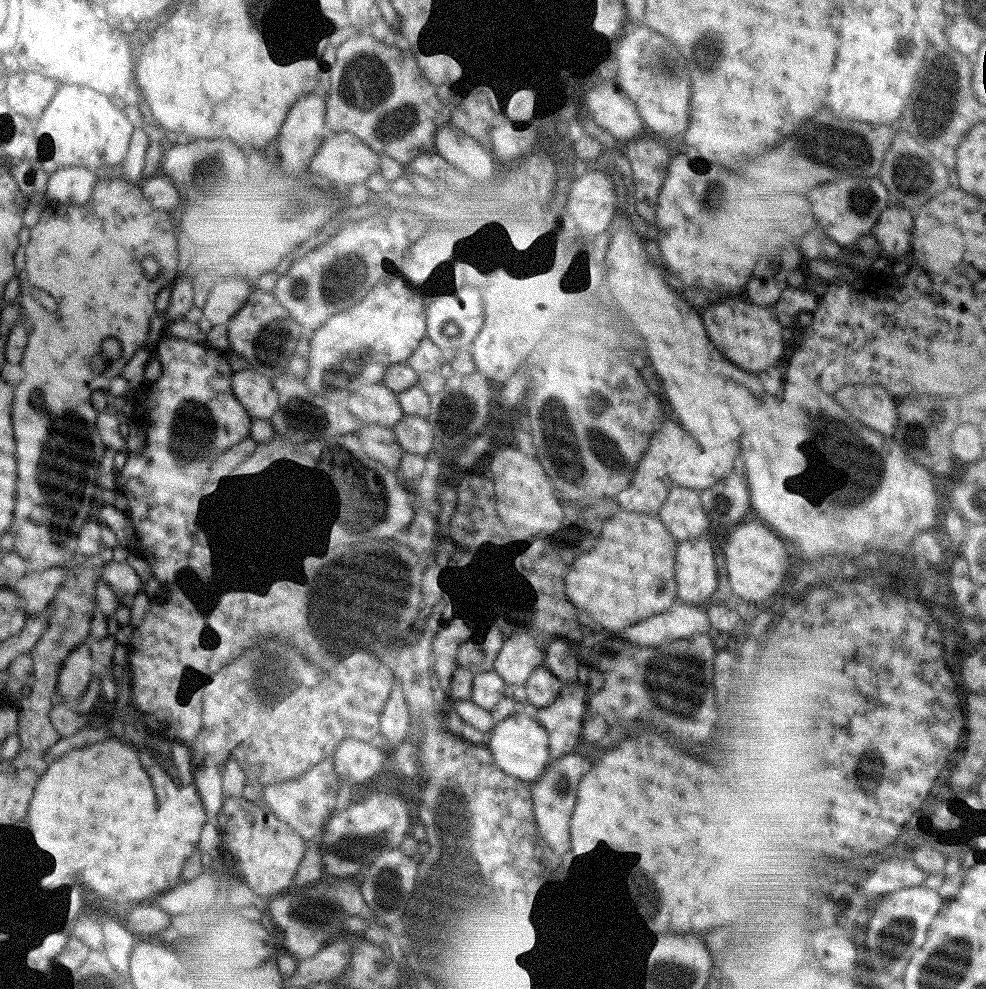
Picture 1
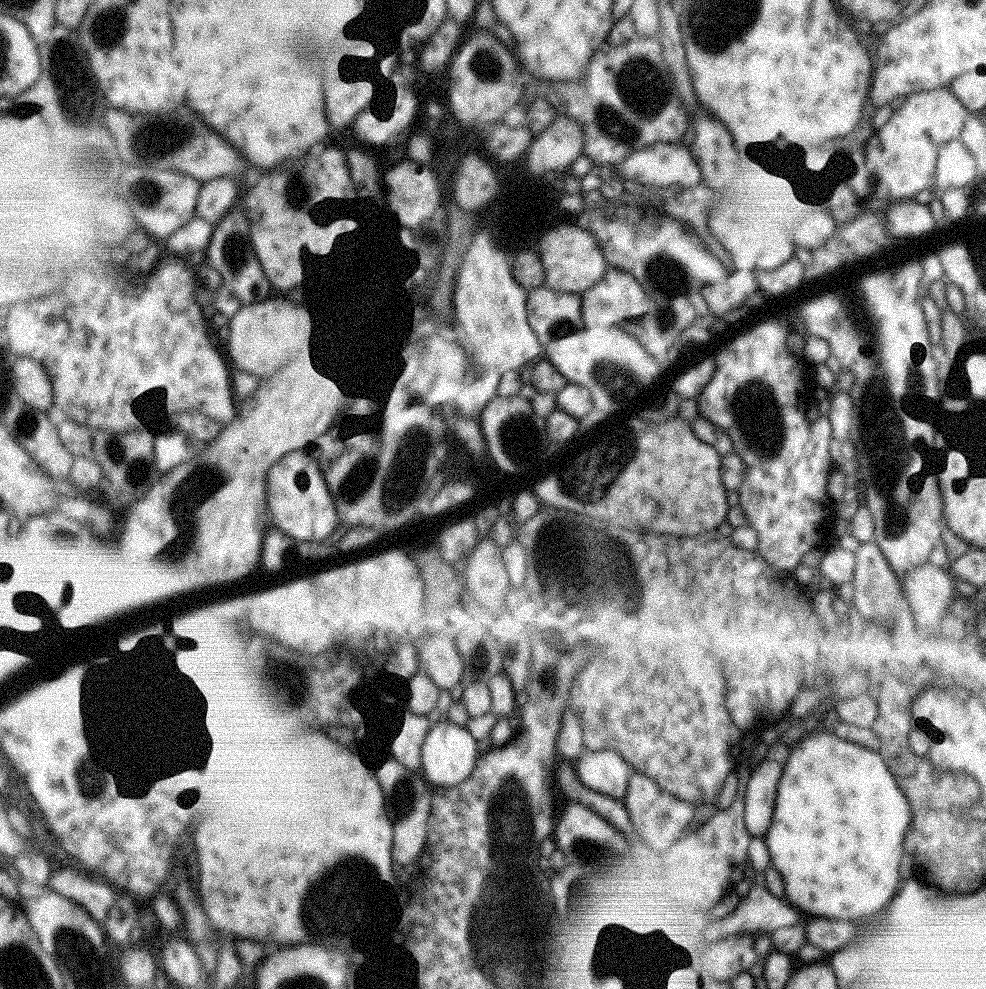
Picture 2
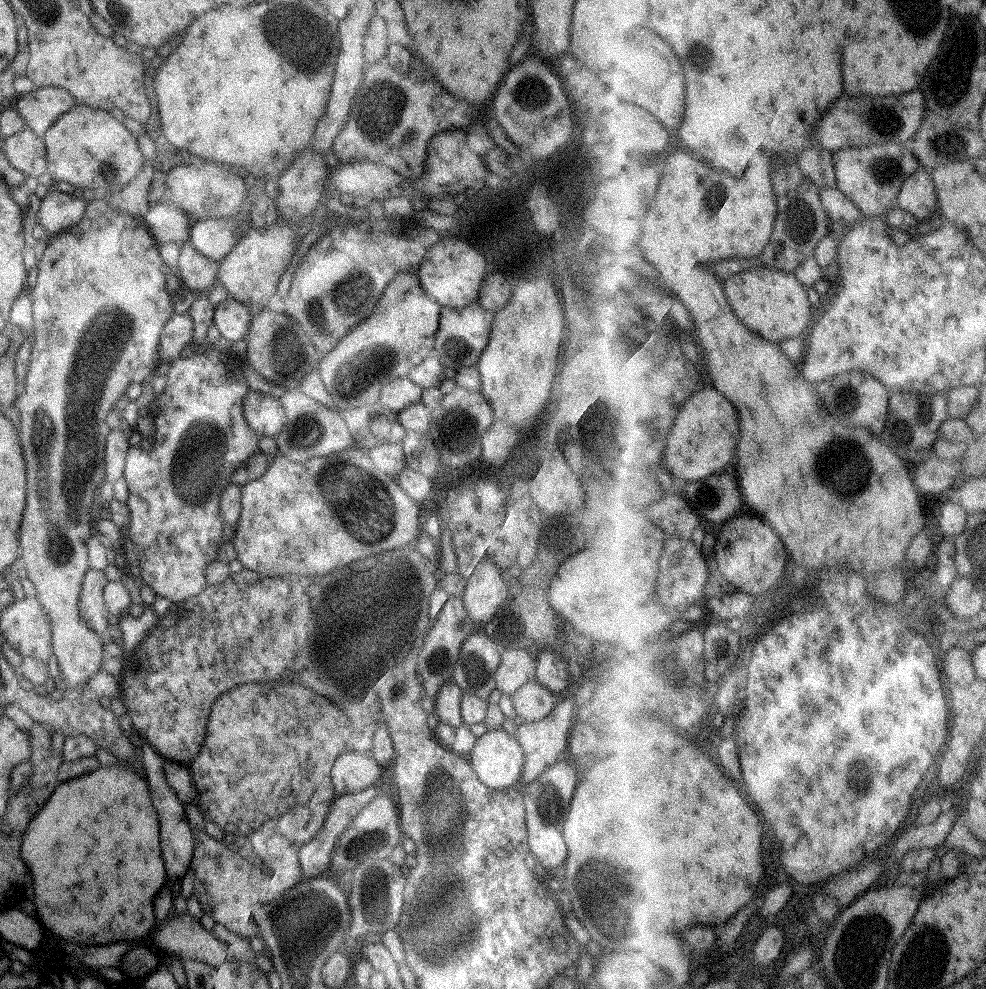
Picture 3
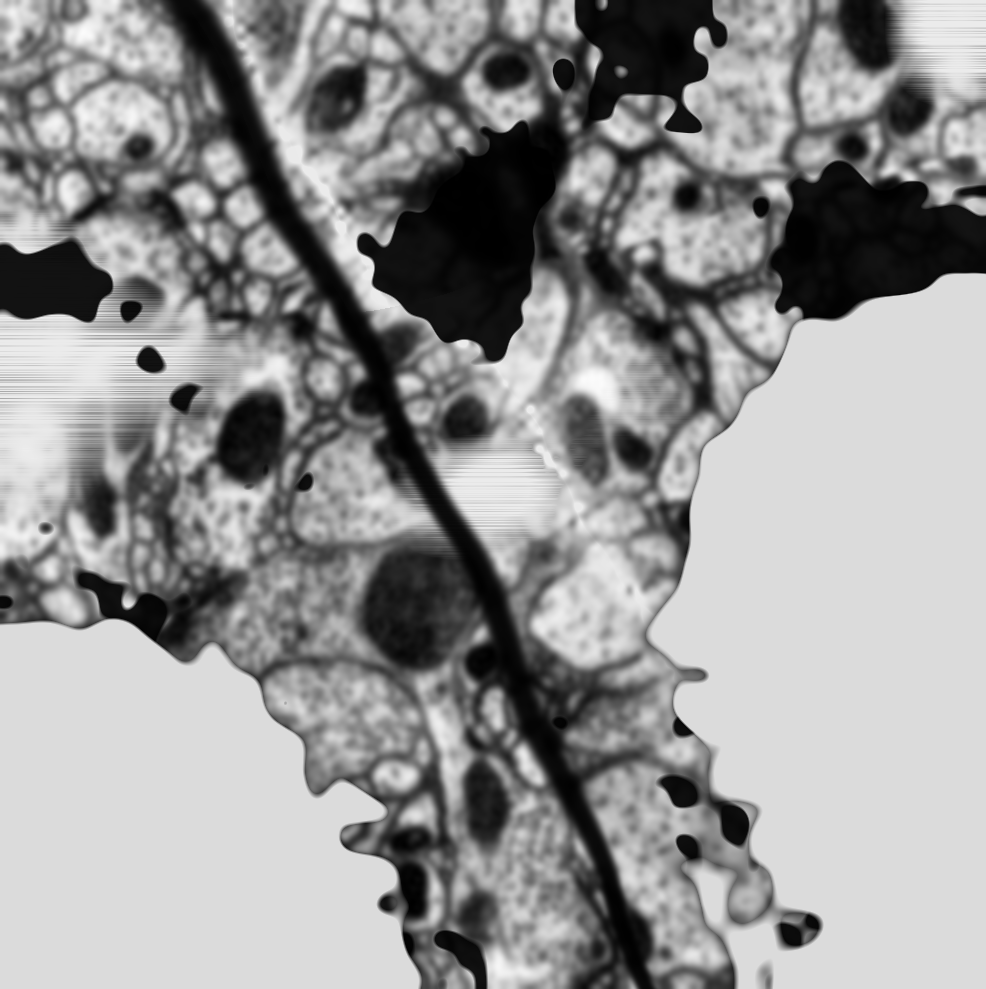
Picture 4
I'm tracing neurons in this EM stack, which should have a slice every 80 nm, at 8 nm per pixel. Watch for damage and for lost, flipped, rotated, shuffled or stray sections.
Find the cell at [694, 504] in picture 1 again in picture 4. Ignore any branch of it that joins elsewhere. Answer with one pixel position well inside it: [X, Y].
[658, 550]

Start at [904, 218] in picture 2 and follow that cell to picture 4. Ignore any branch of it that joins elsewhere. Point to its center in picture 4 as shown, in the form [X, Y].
[75, 189]

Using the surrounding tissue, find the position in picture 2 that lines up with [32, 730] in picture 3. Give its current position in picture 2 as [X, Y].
[905, 702]

